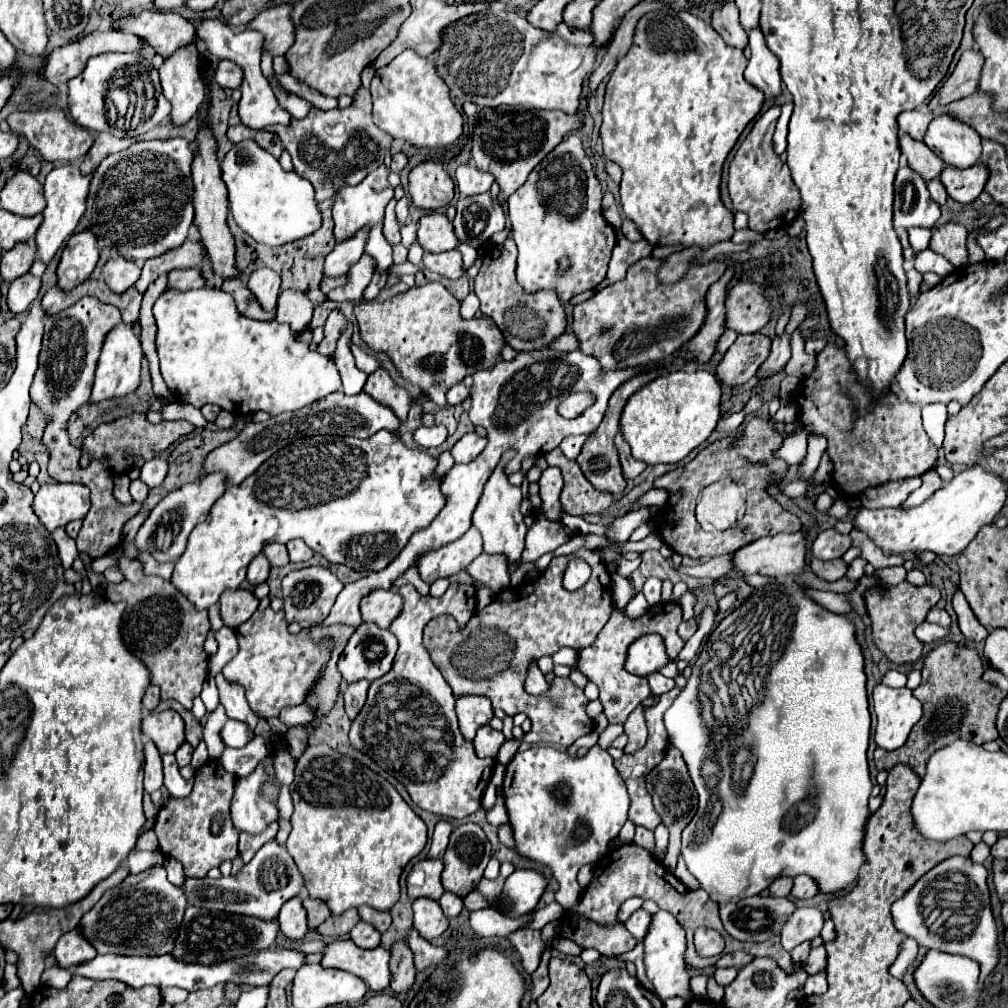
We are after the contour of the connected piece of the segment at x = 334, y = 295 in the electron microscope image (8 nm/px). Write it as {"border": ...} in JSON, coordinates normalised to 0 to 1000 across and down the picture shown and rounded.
{"border":[[[361,251],[355,257],[355,261],[345,269],[343,283],[327,289],[325,297],[329,297],[329,299],[357,299],[361,293],[361,287],[367,281],[371,267],[373,267],[373,259]]]}

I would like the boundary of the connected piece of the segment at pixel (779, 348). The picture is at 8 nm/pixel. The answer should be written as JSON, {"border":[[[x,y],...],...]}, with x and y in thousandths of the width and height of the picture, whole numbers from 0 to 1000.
{"border":[[[782,332],[770,334],[766,338],[766,346],[764,346],[762,356],[756,360],[754,368],[750,368],[750,376],[758,378],[764,372],[774,370],[778,366],[778,362],[782,360],[782,356],[784,356],[784,336],[782,336]]]}

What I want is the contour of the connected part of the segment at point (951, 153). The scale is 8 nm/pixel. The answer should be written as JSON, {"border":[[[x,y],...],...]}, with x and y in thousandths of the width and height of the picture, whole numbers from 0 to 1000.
{"border":[[[940,114],[927,116],[917,134],[917,142],[929,150],[938,164],[948,168],[964,166],[970,160],[974,148],[972,140],[972,134],[964,126]]]}

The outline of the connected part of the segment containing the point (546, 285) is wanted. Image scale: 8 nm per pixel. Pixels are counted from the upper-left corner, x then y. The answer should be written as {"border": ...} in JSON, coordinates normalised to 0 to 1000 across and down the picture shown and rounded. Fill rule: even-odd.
{"border":[[[563,134],[544,156],[540,156],[532,168],[528,168],[522,182],[504,195],[504,219],[508,225],[508,235],[514,245],[514,267],[512,277],[520,289],[526,293],[534,289],[552,289],[556,299],[563,299],[573,291],[589,287],[599,279],[607,247],[611,243],[611,229],[603,225],[603,219],[597,215],[597,189],[595,180],[589,174],[585,156],[579,152],[575,136]],[[562,255],[565,265],[556,267],[556,257]]]}

